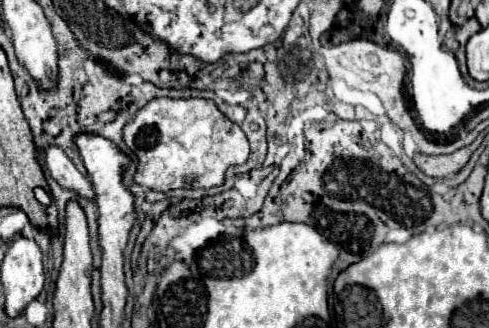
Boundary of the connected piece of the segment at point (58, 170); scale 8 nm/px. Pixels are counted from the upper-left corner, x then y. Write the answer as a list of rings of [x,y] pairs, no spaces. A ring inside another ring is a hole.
[[[51,145],[47,149],[47,153],[45,153],[45,163],[47,163],[47,169],[49,169],[51,177],[61,187],[71,189],[77,195],[81,195],[81,197],[85,197],[85,199],[89,199],[89,201],[95,203],[95,193],[91,189],[89,179],[77,171],[77,167],[69,161],[69,157],[61,149],[57,149],[55,145]]]

